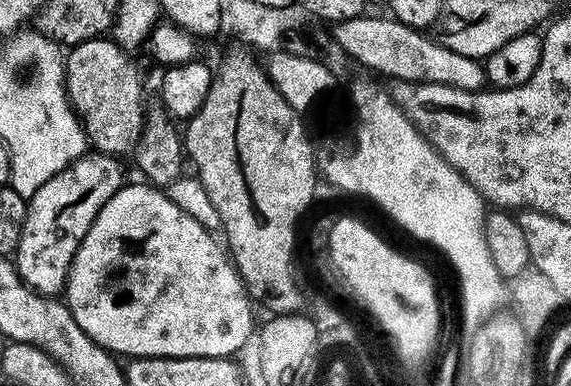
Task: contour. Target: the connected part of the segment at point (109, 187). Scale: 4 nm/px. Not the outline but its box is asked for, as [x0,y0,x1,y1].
[16,154,124,297]

